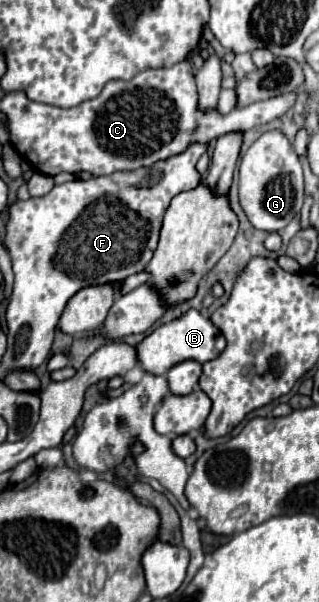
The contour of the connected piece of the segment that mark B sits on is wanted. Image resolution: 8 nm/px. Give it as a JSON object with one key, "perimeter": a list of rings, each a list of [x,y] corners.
{"perimeter":[[[189,309],[183,317],[169,321],[161,327],[157,327],[151,335],[147,335],[139,345],[137,345],[137,357],[143,367],[143,371],[149,371],[153,375],[163,375],[169,371],[173,365],[193,359],[197,363],[213,361],[221,355],[225,349],[225,337],[223,333],[211,323],[211,319],[203,317],[197,309]]]}

